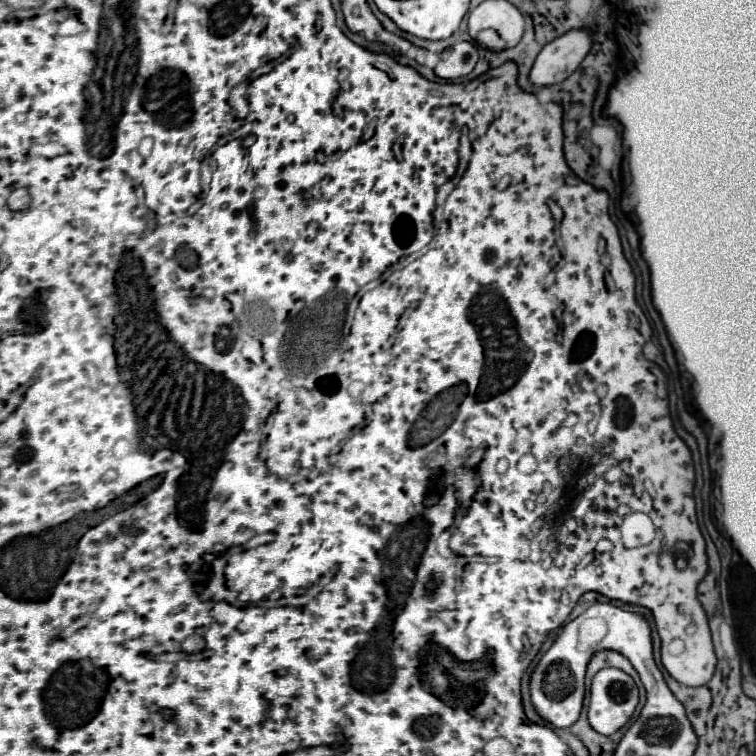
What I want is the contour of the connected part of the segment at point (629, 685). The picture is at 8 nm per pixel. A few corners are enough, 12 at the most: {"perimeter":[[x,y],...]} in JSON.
{"perimeter":[[621,669],[591,681],[589,725],[601,735],[629,721],[639,689]]}

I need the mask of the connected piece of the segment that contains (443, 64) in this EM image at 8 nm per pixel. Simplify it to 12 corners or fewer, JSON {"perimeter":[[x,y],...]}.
{"perimeter":[[467,41],[444,50],[434,73],[443,79],[469,75],[479,59]]}

